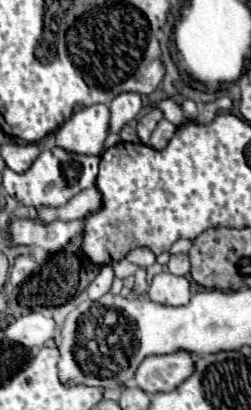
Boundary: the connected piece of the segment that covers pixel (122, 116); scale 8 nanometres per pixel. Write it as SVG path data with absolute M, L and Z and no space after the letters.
M126 92L112 100L112 104L110 104L110 132L104 142L104 150L110 150L110 146L116 146L118 142L122 142L122 138L118 138L118 134L122 132L122 126L136 120L140 110L142 110L142 102L140 102L138 94Z

